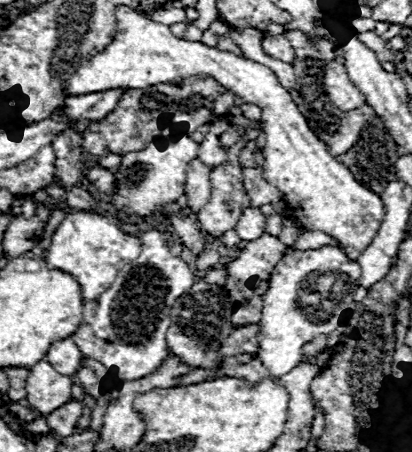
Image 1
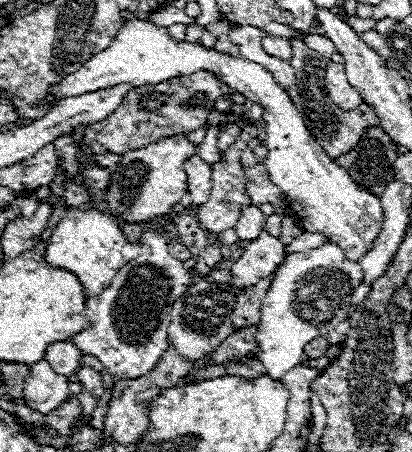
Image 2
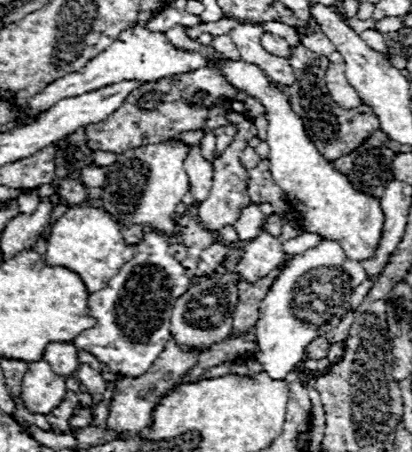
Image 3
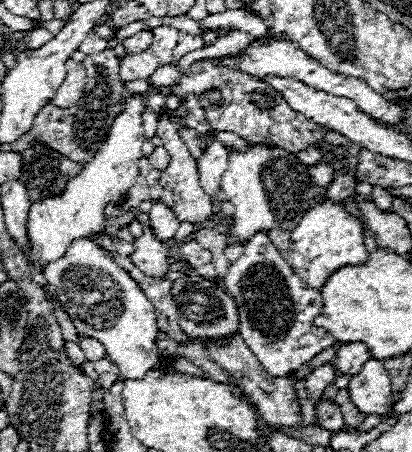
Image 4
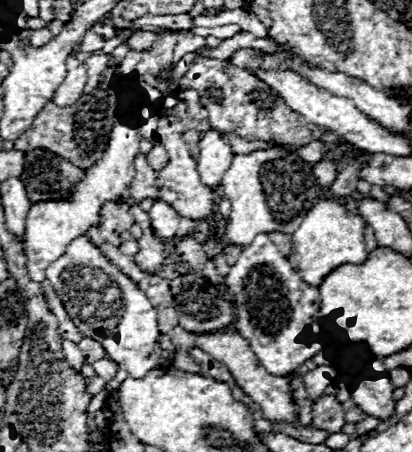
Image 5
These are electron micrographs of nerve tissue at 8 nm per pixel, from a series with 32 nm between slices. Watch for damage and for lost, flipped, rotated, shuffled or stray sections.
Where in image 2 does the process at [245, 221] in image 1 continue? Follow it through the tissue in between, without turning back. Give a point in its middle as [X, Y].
[251, 226]

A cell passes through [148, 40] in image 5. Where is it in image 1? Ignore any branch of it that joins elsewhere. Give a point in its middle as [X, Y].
[278, 47]

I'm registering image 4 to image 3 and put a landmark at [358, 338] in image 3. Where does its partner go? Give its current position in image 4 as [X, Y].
[53, 338]

